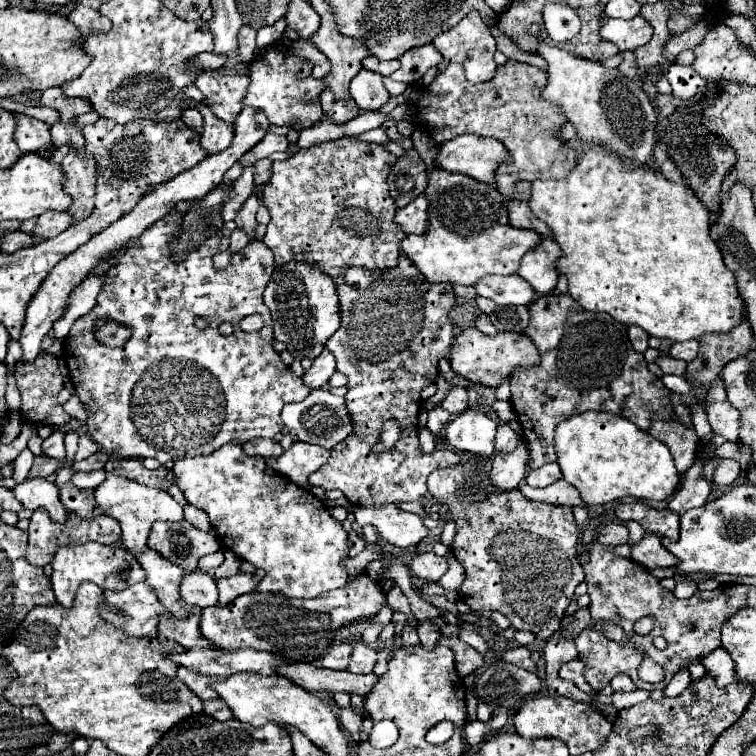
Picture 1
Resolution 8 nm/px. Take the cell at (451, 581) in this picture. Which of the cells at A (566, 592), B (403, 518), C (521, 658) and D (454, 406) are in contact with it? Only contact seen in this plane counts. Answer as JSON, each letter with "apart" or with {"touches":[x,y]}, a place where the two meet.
{"A":{"touches":[462,568]},"B":"apart","C":"apart","D":"apart"}

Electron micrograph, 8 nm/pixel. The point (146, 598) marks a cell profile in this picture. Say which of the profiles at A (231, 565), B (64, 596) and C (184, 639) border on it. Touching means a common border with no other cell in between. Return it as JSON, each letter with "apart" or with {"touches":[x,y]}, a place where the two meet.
{"A":"apart","B":{"touches":[123,588]},"C":{"touches":[159,622]}}

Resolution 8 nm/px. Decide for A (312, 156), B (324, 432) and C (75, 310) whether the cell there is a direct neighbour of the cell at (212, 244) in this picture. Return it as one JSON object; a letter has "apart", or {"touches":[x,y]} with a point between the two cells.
{"A":{"touches":[271,249]},"B":{"touches":[292,403]},"C":{"touches":[89,310]}}

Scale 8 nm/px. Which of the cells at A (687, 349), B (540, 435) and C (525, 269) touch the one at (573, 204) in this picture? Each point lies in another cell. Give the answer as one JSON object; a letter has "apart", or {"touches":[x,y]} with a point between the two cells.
{"A":{"touches":[685,340]},"B":{"touches":[596,311]},"C":{"touches":[558,255]}}

